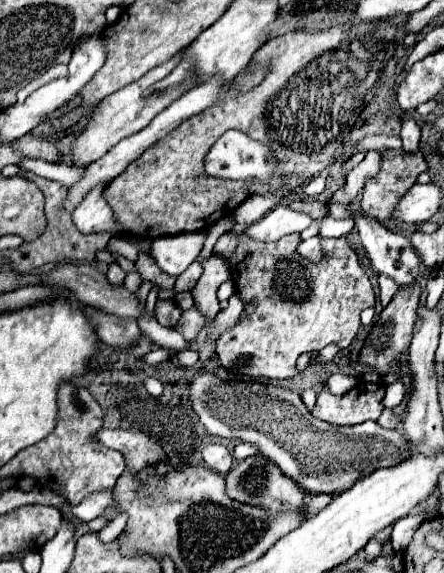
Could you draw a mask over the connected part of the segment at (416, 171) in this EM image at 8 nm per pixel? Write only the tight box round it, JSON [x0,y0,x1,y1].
[360,149,428,223]

